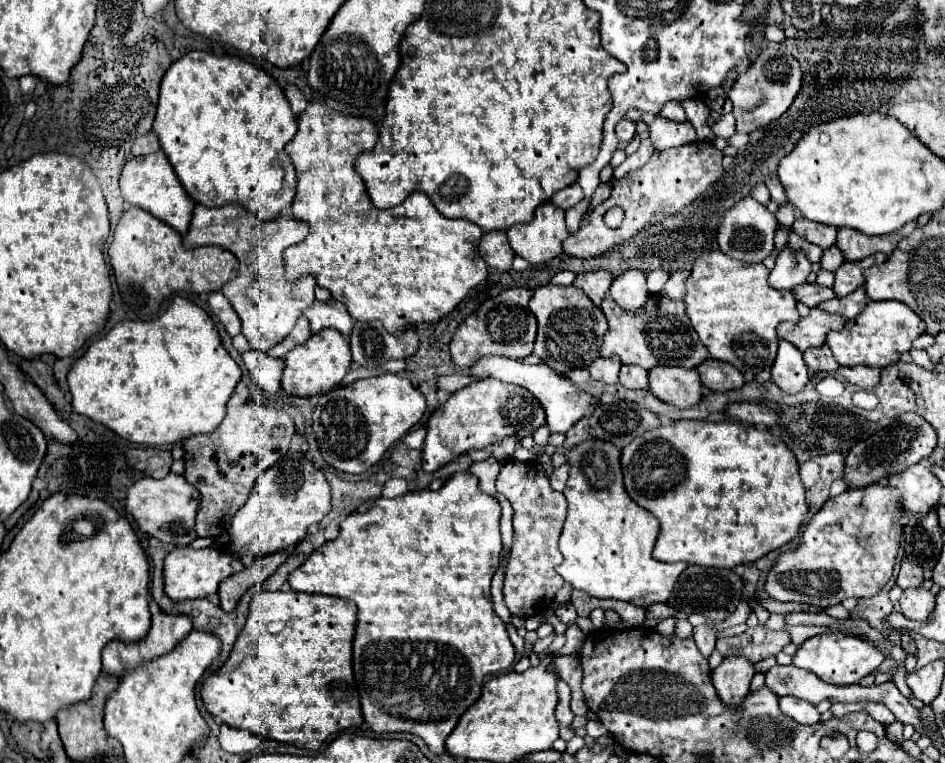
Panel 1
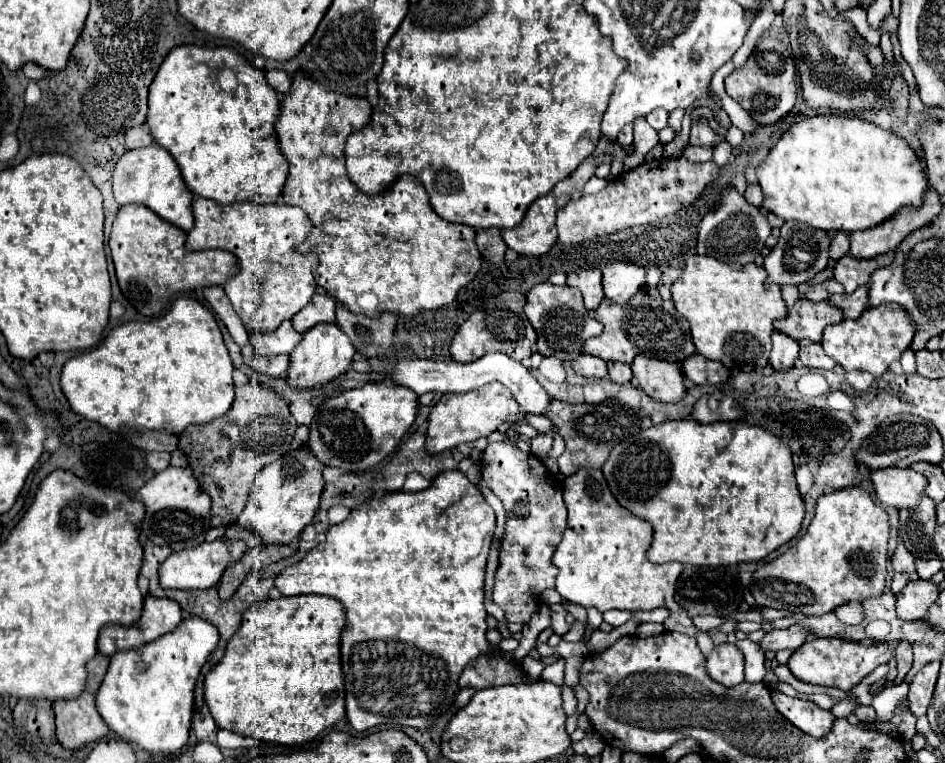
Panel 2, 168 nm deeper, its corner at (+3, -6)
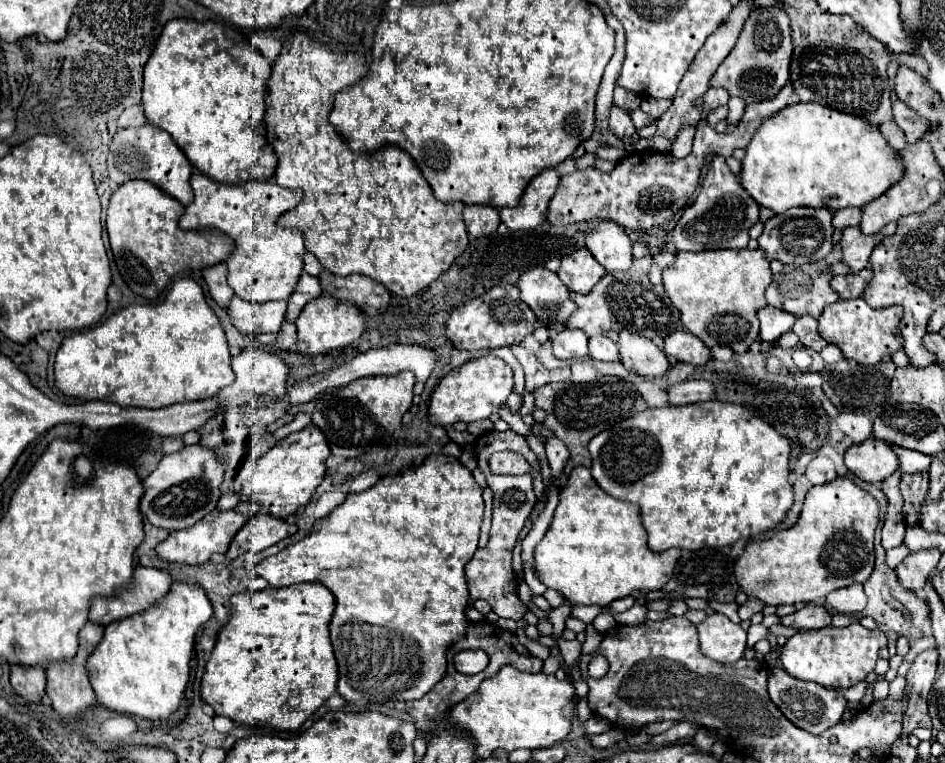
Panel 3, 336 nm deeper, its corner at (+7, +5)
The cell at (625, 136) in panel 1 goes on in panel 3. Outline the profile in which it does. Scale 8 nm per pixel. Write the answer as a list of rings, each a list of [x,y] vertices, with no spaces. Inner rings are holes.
[[[613,105],[613,109],[609,111],[609,129],[613,129],[613,133],[621,139],[631,137],[635,133],[635,125],[633,125],[629,113],[617,105]]]

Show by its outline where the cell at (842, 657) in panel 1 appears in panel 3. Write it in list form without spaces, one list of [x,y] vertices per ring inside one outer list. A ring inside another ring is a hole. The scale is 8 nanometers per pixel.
[[[851,623],[847,627],[823,627],[801,631],[787,639],[781,647],[779,661],[783,669],[801,681],[813,681],[831,689],[847,689],[863,681],[877,663],[877,653],[887,645],[887,637],[881,631],[869,631],[861,623]]]

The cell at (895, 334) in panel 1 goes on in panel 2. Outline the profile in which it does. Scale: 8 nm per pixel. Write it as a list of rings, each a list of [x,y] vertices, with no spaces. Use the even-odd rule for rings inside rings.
[[[881,304],[875,308],[869,306],[861,318],[841,320],[839,324],[825,328],[821,346],[825,348],[827,356],[841,364],[845,370],[865,370],[879,378],[891,362],[901,358],[903,350],[911,344],[915,330],[917,328],[913,328],[913,320],[909,320],[905,310],[897,308],[897,304]]]

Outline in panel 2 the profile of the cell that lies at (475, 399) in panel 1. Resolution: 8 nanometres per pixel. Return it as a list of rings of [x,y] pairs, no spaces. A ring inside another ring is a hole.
[[[491,382],[479,390],[469,390],[463,394],[447,392],[441,400],[431,408],[429,414],[429,428],[427,428],[427,442],[425,448],[429,454],[439,454],[443,450],[457,448],[459,444],[475,442],[481,436],[489,436],[503,424],[509,416],[521,412],[521,406],[513,398],[513,394],[499,382]]]

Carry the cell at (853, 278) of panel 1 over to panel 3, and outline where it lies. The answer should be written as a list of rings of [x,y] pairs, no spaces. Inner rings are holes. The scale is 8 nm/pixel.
[[[859,225],[849,227],[843,231],[841,237],[841,247],[843,247],[843,263],[851,267],[851,273],[859,273],[861,269],[869,267],[869,257],[871,251],[881,243],[883,235],[863,235]]]

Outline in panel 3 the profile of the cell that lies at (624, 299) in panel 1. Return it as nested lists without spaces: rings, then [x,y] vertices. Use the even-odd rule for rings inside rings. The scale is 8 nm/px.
[[[599,221],[591,233],[585,235],[585,245],[593,253],[593,257],[607,269],[607,271],[625,271],[631,267],[631,239],[615,221]]]

